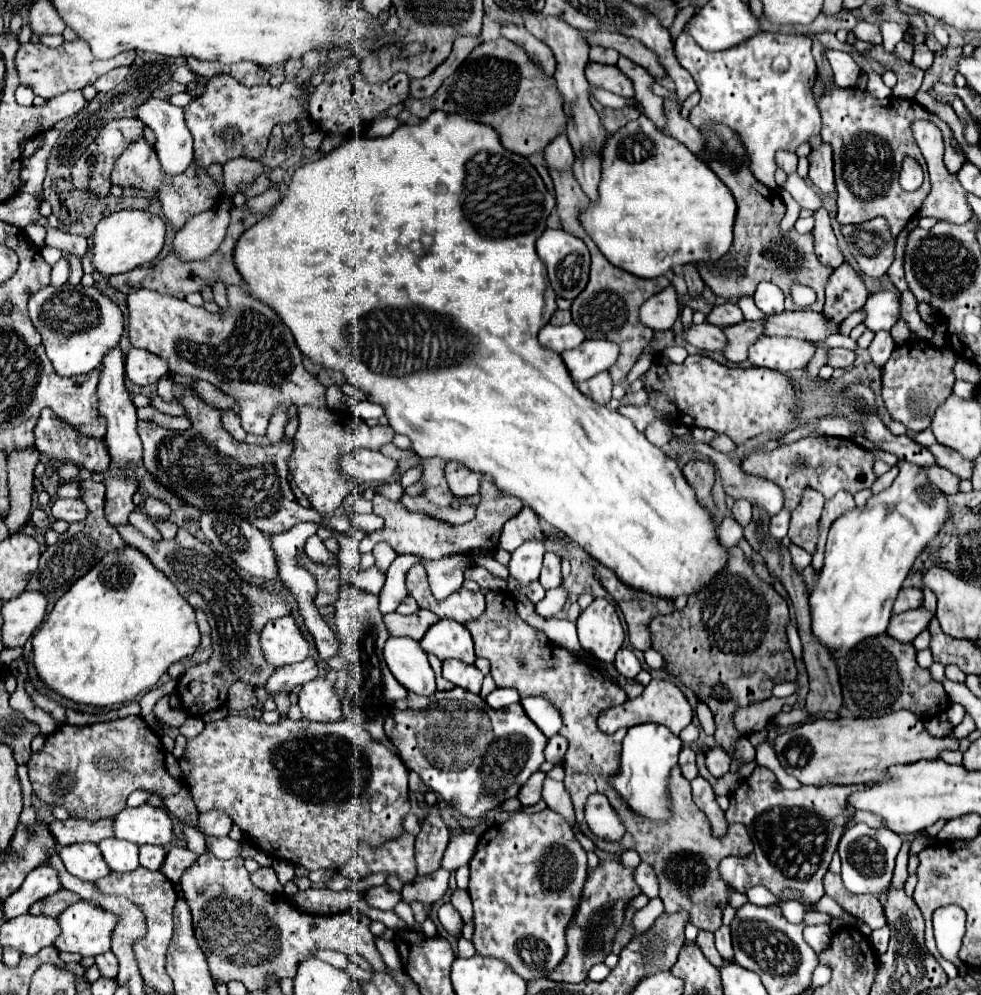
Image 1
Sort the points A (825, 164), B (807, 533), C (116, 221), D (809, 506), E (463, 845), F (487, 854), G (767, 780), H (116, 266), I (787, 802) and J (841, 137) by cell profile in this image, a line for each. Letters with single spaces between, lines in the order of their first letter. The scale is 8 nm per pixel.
A
B D
C H
E
F
G I
J

